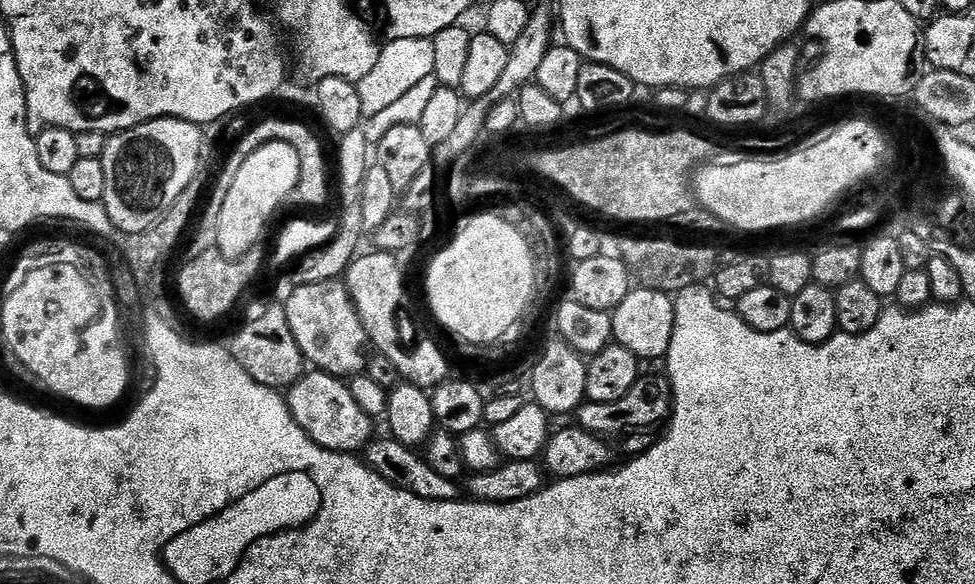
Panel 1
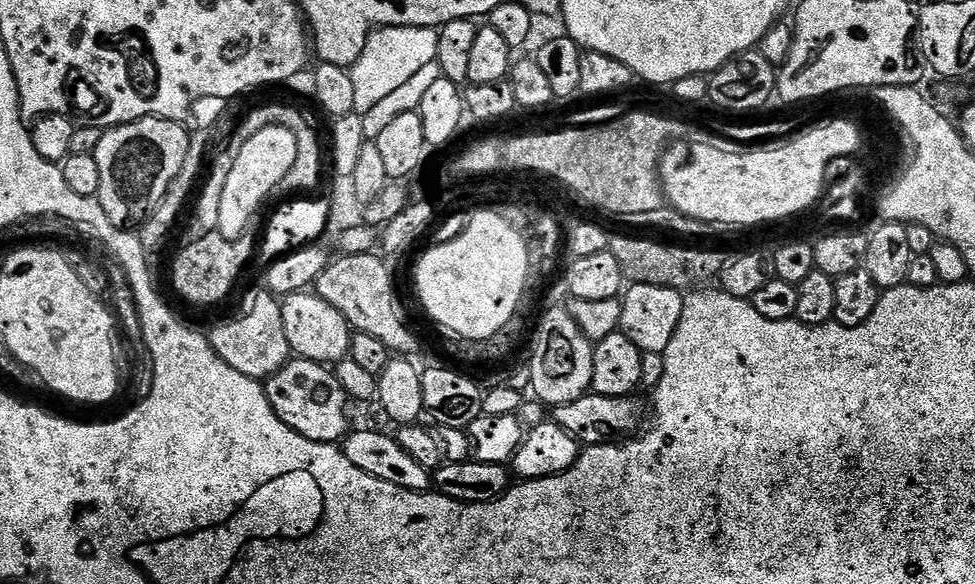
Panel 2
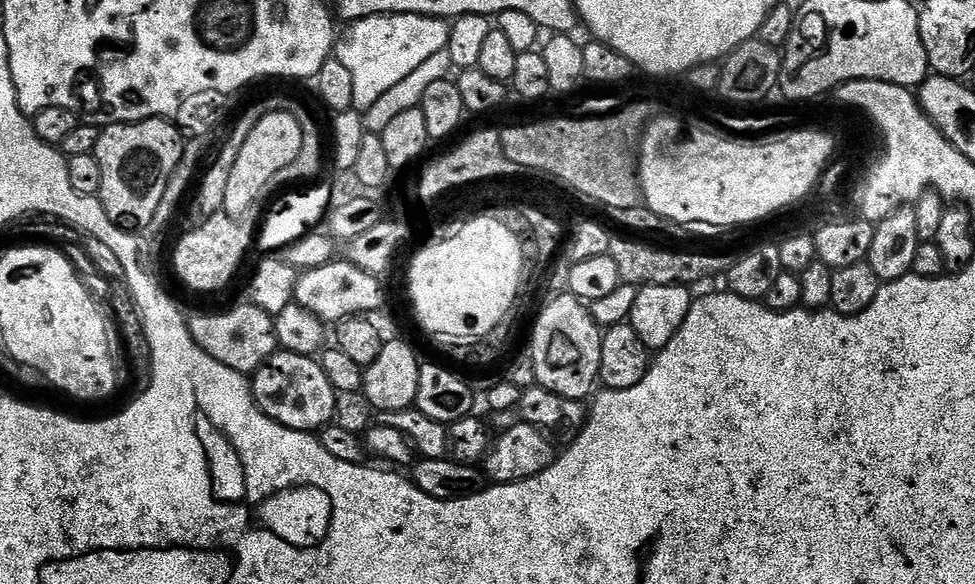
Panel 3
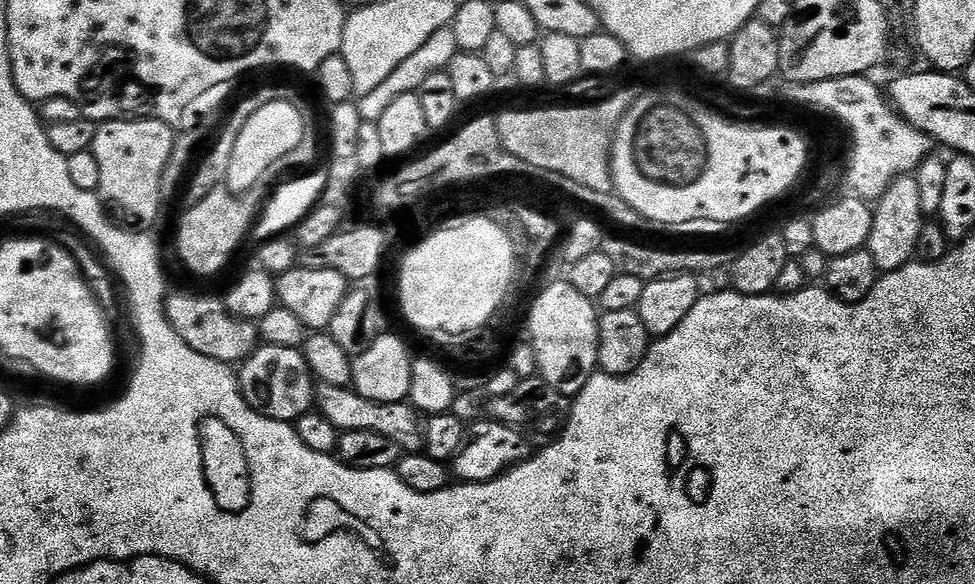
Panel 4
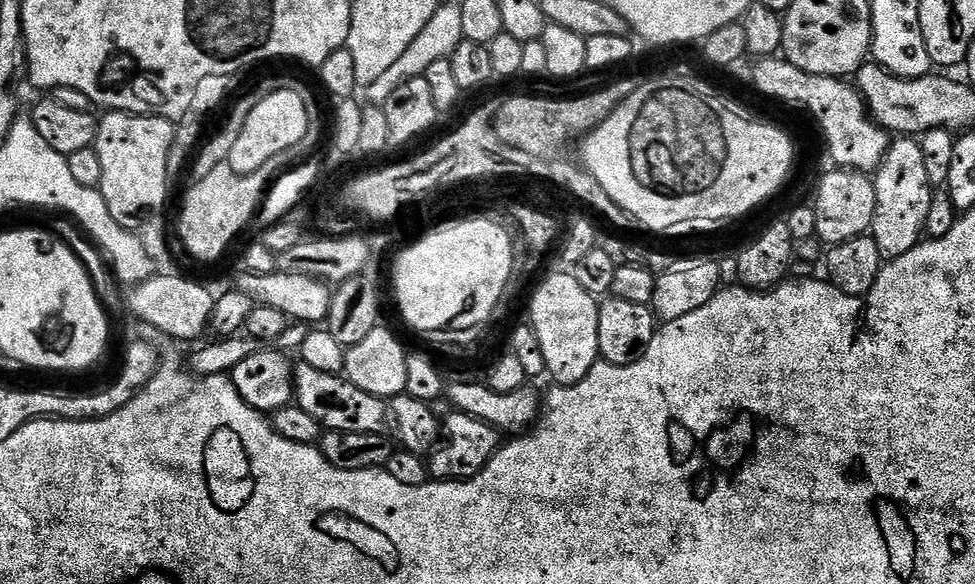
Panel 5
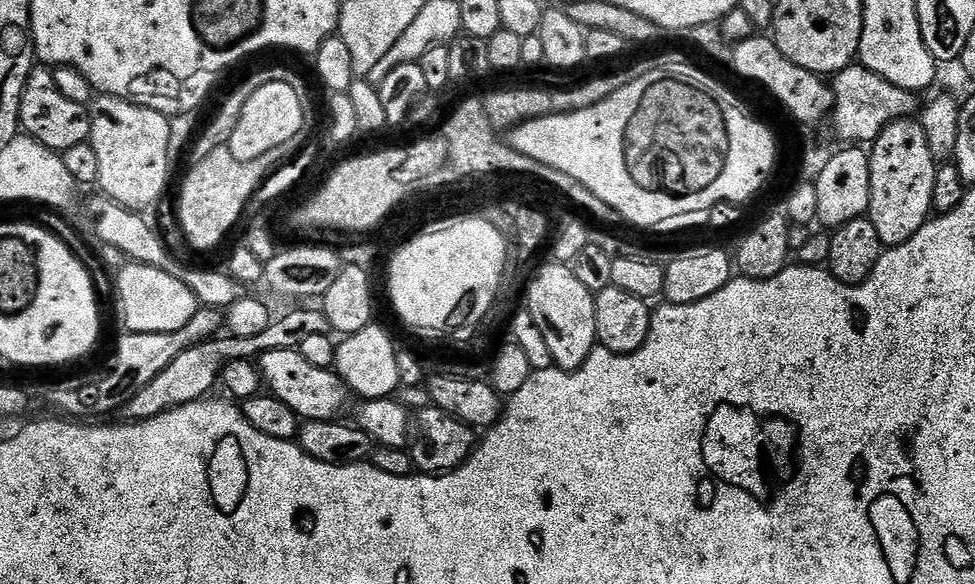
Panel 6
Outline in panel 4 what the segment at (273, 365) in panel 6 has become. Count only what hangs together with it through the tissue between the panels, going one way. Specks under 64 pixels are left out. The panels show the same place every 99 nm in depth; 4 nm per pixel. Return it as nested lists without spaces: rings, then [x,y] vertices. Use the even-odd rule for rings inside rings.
[[[320,384],[316,390],[315,407],[340,432],[350,430],[370,430],[374,434],[383,434],[398,442],[401,453],[424,452],[424,425],[421,413],[408,402],[374,402],[370,398],[362,398],[351,387],[326,386]]]

